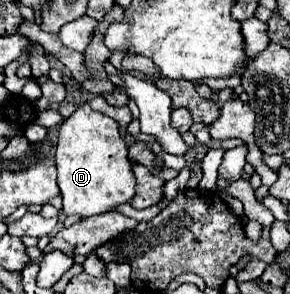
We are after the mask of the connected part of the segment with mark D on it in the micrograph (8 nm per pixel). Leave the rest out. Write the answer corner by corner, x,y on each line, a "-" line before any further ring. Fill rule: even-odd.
90,105
78,107
62,121
56,145
56,169
66,215
86,219
90,215
112,211
116,205
128,203
134,197
136,179
118,123
104,113
94,111

